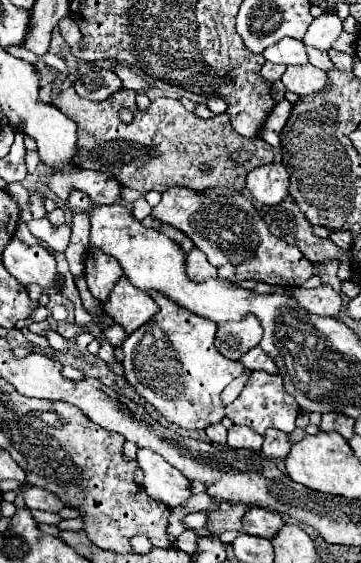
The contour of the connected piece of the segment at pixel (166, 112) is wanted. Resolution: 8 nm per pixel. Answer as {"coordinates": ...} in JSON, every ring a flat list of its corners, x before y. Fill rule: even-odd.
{"coordinates":[[64,88,52,104,78,124,78,160,74,160,74,166,108,172,122,186,138,192,158,188,166,192,170,186,188,186,194,190,226,188,240,192,246,184,246,174,252,168,274,160,270,144,266,144,266,150,256,150,264,140,238,136,226,114,200,120,178,100,156,98,150,102,146,112,140,112,134,102,134,90,120,88,104,102,90,102,80,98,74,88],[122,108,130,108,134,112,134,120,130,124,122,124,118,120,118,112],[204,164,210,166,208,172,202,170]]}

